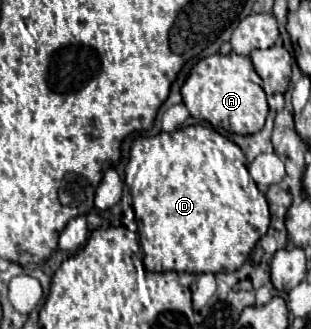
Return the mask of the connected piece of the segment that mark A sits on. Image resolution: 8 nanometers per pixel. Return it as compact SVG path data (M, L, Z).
M210 55L202 59L182 87L184 105L196 119L208 121L214 129L236 135L254 135L264 127L268 115L266 93L252 81L252 61L242 55Z

